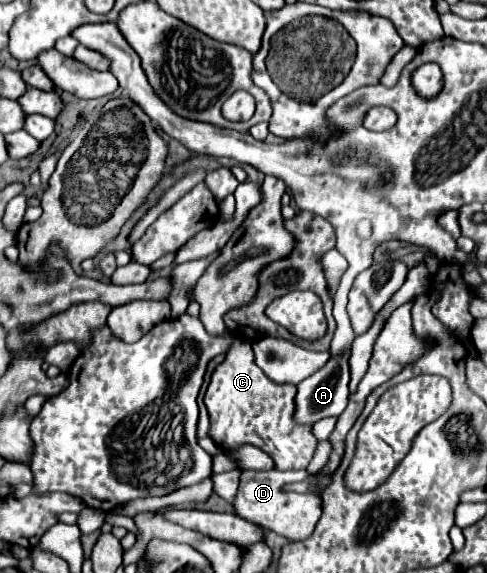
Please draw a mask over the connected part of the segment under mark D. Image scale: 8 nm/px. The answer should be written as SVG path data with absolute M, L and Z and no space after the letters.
M243 471L241 473L241 483L239 483L239 491L233 503L233 509L239 517L267 527L271 531L275 531L277 535L283 535L289 541L305 541L322 514L322 497L317 493L295 493L291 491L287 485L289 483L299 483L303 479L307 479L309 473L307 471Z

